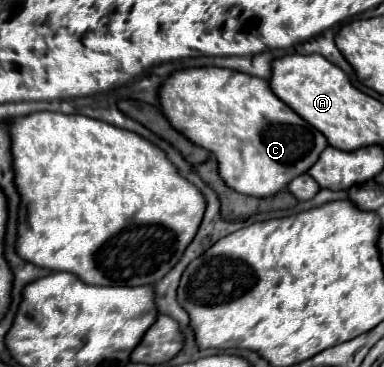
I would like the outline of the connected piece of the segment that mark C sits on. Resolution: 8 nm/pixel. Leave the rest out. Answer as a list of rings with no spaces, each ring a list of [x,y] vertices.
[[[189,68],[173,72],[159,90],[161,108],[167,120],[191,142],[213,152],[219,160],[219,174],[225,184],[249,196],[273,196],[283,190],[293,178],[305,174],[329,146],[323,134],[309,122],[297,116],[283,100],[279,100],[269,82],[229,68]]]

